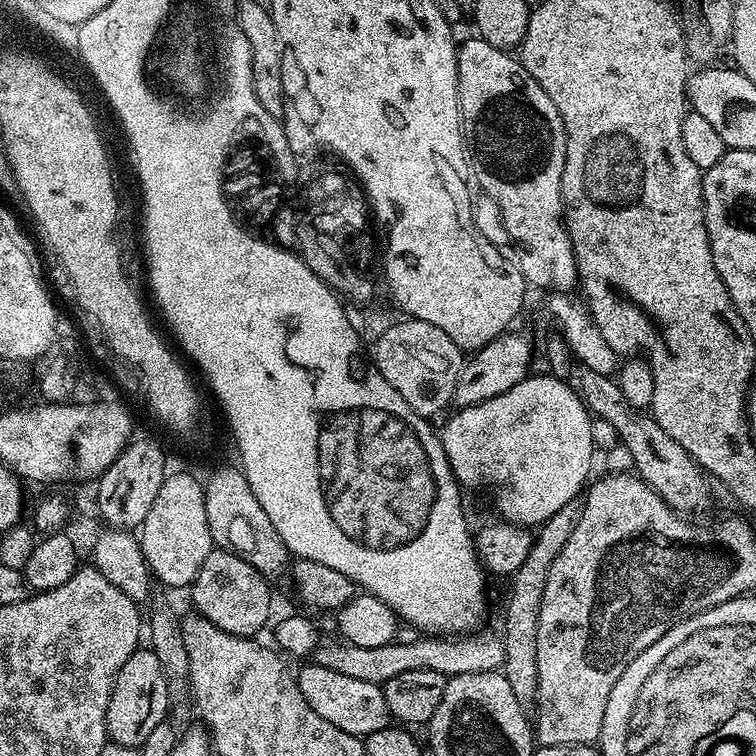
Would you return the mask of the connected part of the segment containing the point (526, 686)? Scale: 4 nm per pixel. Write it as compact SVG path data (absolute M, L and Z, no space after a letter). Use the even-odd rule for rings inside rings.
M572 501L542 524L533 537L530 554L517 572L513 573L512 588L508 592L508 605L504 608L504 662L502 671L514 698L525 710L537 707L536 691L538 690L538 614L542 606L542 591L545 589L546 574L554 558L561 552L562 546L569 540L579 516L579 503Z

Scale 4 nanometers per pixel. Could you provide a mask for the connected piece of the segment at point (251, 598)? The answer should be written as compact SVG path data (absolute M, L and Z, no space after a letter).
M213 550L198 570L190 585L192 604L197 613L206 617L214 626L235 636L255 637L264 628L272 612L272 596L268 593L265 573L258 571L235 552Z

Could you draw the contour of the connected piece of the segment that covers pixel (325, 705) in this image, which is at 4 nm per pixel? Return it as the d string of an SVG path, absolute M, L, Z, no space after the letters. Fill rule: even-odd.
M313 662L305 663L301 672L295 673L298 690L302 690L302 698L310 702L310 710L326 718L338 726L338 730L346 730L346 734L354 734L358 737L366 737L374 734L374 730L382 730L389 727L392 715L386 706L383 687L374 682L366 682L349 675L340 674L338 670L326 669Z

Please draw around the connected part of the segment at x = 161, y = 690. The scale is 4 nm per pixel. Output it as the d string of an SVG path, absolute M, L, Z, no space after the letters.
M137 647L126 662L122 662L122 670L116 672L116 677L112 683L112 693L106 706L106 730L111 743L118 746L130 746L139 749L141 744L146 742L146 737L154 730L154 726L165 723L168 712L168 696L170 697L170 685L168 677L162 670L162 662L158 662L158 654L154 654L151 647Z

